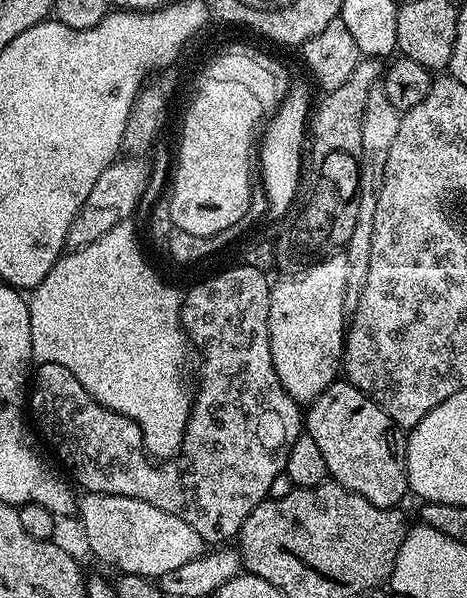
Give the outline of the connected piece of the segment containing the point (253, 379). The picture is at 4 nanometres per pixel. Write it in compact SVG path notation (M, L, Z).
M238 263L237 268L225 268L206 280L201 280L188 293L184 293L181 302L181 324L185 328L185 334L189 337L192 347L201 351L201 373L195 380L195 395L193 397L193 409L189 412L189 421L185 437L181 443L181 451L176 456L154 462L145 450L145 439L139 430L139 426L131 418L119 414L110 408L104 408L95 397L87 394L83 386L79 386L79 378L67 370L67 366L59 366L55 362L37 364L31 376L31 387L27 392L27 408L31 415L32 423L36 431L42 437L53 440L53 448L57 451L56 459L69 467L68 475L74 481L85 484L85 492L98 492L99 494L111 494L112 496L126 496L127 498L139 498L143 502L151 502L151 506L159 506L159 510L167 510L167 514L175 514L175 518L183 518L195 534L199 534L202 542L209 546L221 546L232 541L240 533L243 522L247 522L247 514L255 510L268 497L271 482L285 470L287 466L287 454L291 454L291 446L295 446L297 439L303 435L303 412L296 400L290 398L287 390L279 382L279 374L275 374L275 362L271 362L271 342L269 341L269 289L271 287L270 277L266 273L255 270L251 266Z

